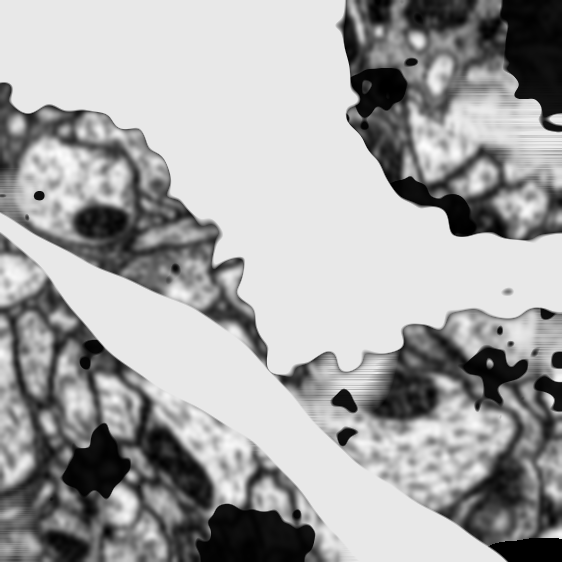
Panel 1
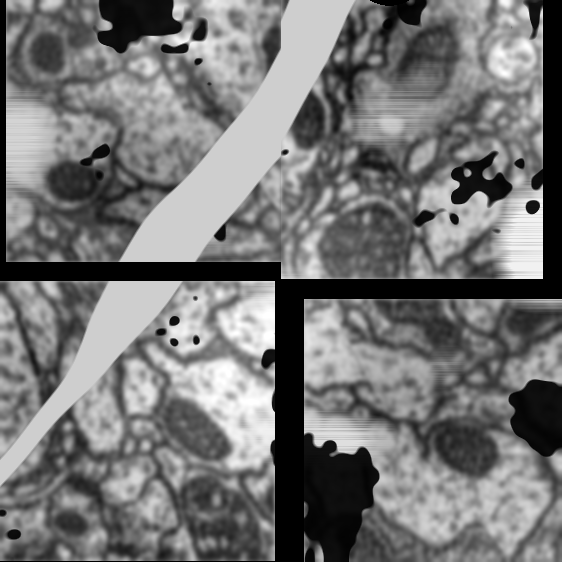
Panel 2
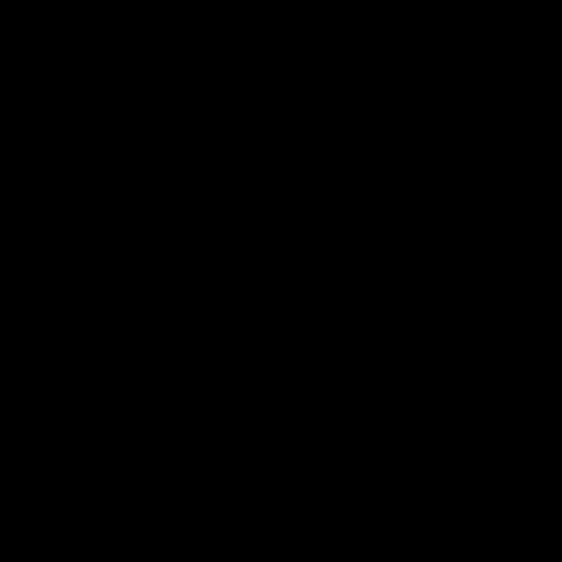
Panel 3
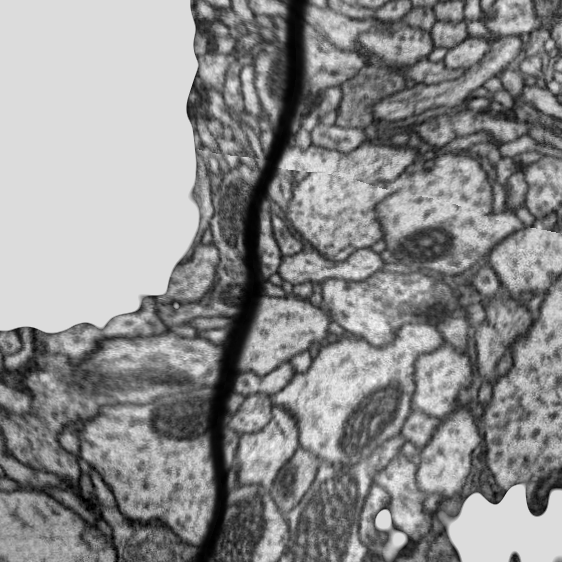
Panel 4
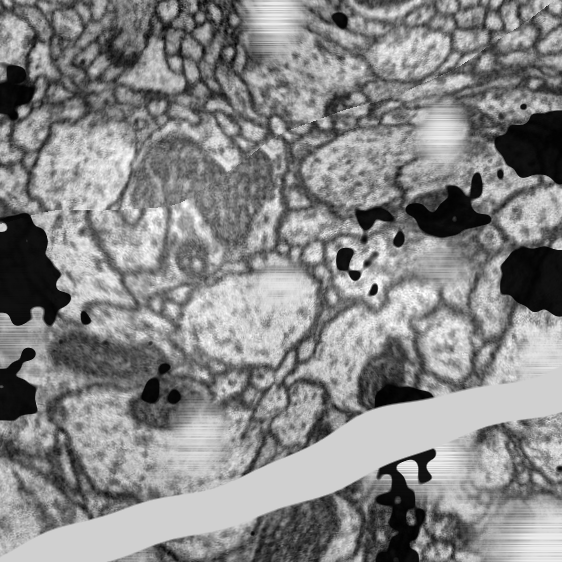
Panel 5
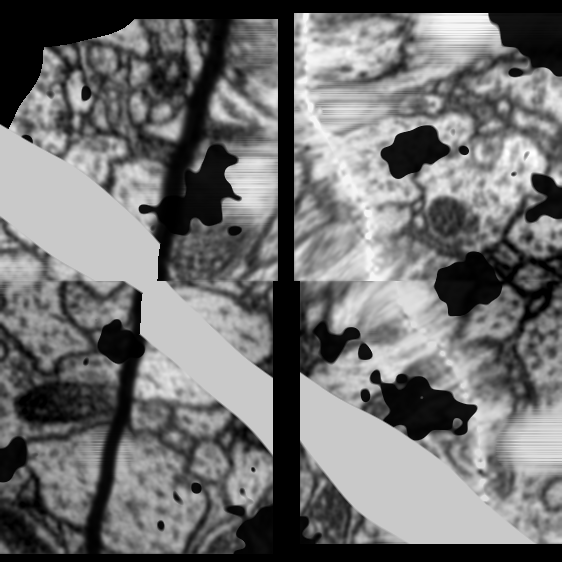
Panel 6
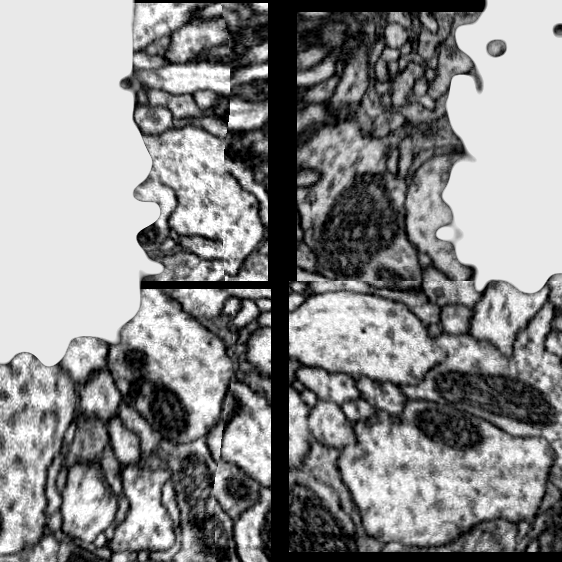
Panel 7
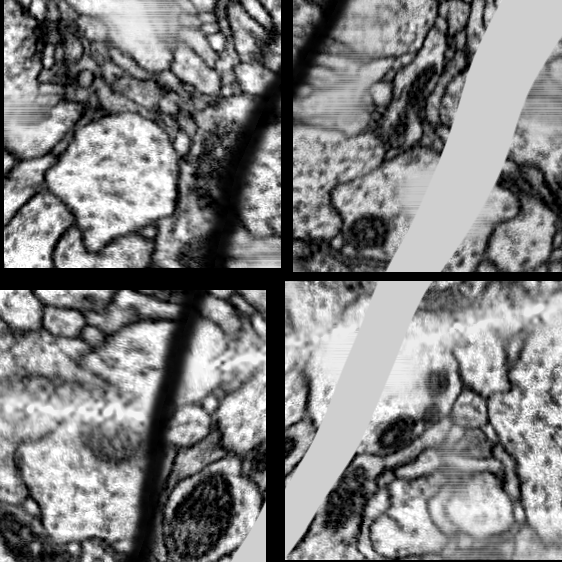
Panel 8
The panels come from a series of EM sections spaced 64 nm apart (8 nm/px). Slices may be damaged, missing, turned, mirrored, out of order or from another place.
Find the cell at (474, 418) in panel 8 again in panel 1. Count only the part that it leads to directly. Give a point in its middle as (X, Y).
(135, 457)

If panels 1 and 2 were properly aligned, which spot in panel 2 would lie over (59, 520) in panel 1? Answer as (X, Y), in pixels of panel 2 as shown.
(61, 496)

